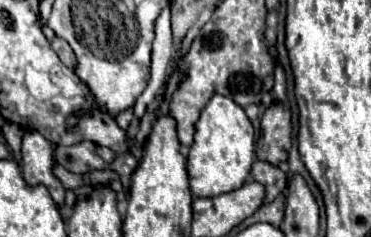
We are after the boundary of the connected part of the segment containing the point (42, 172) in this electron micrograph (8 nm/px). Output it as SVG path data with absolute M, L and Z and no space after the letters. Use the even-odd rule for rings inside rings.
M27 132L23 136L23 178L27 186L45 186L57 208L65 204L65 188L51 174L53 148L39 132Z

